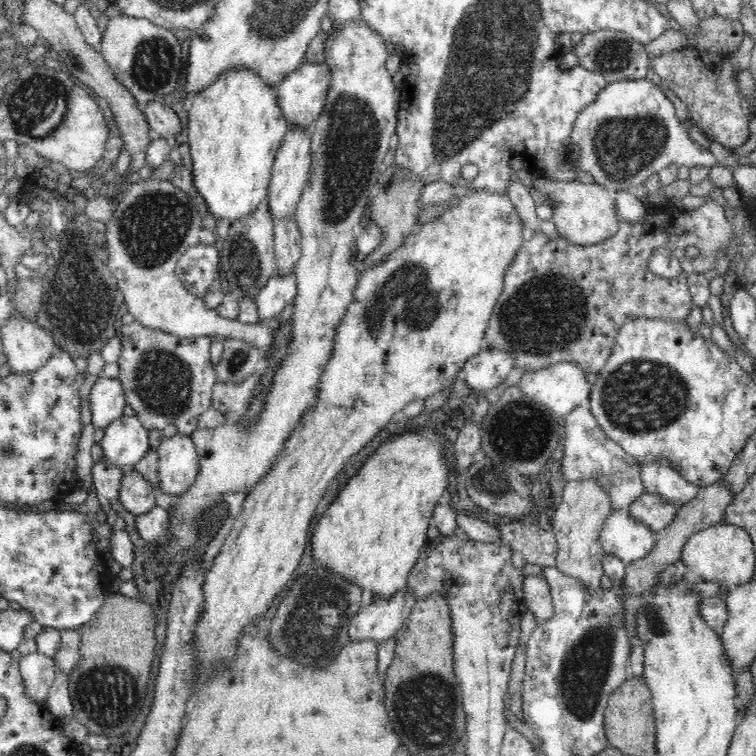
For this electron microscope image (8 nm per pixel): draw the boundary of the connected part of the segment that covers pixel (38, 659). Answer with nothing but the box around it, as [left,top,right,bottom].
[18,651,55,704]

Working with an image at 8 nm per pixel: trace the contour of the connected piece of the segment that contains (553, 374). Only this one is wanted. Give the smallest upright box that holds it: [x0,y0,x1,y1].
[516,362,592,417]

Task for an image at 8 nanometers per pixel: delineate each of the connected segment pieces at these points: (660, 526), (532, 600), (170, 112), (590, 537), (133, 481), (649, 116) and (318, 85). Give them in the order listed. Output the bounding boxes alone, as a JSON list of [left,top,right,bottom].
[[628,491,678,532],[524,575,554,622],[142,102,182,138],[552,478,612,593],[120,468,156,516],[570,78,717,194],[277,61,331,129]]

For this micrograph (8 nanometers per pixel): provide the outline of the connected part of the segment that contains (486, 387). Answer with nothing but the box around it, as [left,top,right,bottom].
[463,349,514,396]

